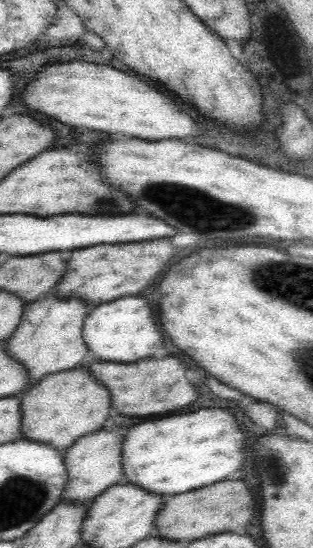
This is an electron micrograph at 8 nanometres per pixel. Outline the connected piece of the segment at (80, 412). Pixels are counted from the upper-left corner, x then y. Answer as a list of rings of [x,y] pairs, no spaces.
[[[87,364],[44,376],[17,396],[22,408],[24,435],[42,443],[50,443],[61,452],[83,435],[104,428],[104,421],[113,408],[110,390],[90,372]]]

